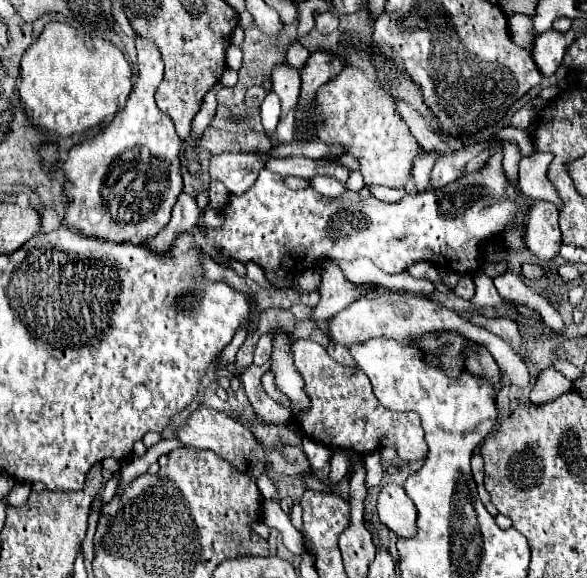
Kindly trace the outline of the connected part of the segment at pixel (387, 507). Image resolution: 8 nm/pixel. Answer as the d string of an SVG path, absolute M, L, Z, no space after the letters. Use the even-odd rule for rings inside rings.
M388 482L378 496L378 518L398 538L412 538L416 534L416 506L402 486Z

